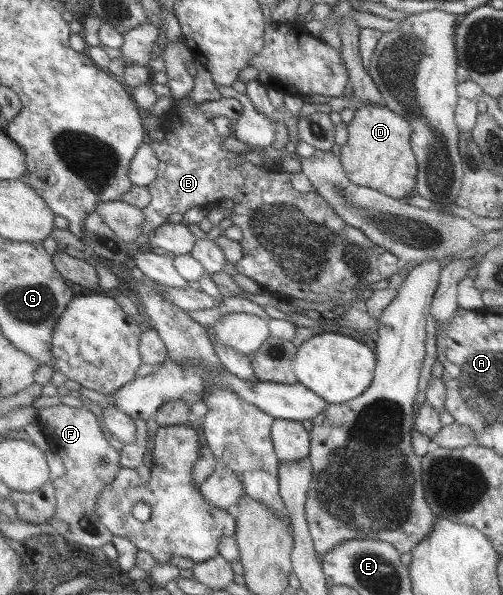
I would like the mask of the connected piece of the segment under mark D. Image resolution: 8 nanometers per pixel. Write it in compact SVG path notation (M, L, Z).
M365 106L354 111L353 119L345 126L347 143L336 148L336 152L351 183L375 188L402 202L405 197L416 195L419 167L410 142L412 127L403 117L393 114L386 106Z

